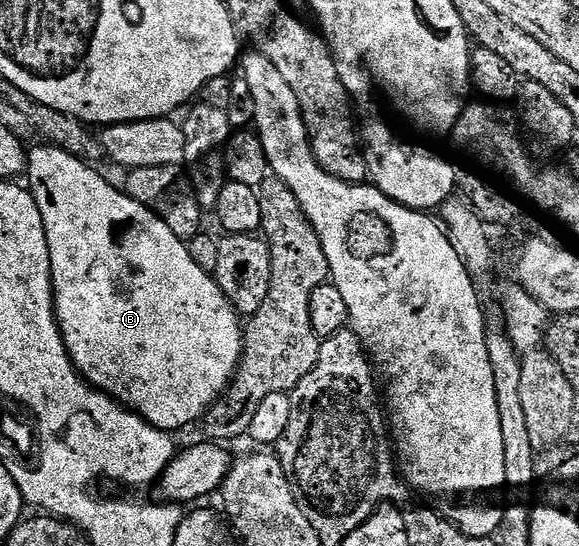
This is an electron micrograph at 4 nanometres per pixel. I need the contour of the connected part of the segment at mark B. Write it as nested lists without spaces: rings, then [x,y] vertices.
[[[34,146],[29,149],[26,161],[25,175],[30,176],[28,191],[34,195],[36,206],[40,206],[40,218],[44,222],[44,230],[48,238],[48,254],[52,262],[52,282],[54,283],[54,314],[58,318],[58,329],[66,343],[70,360],[79,374],[100,392],[117,400],[124,408],[129,408],[140,418],[144,418],[152,426],[162,432],[178,434],[181,428],[194,424],[203,419],[208,411],[223,393],[230,387],[238,363],[242,361],[242,341],[244,339],[244,324],[234,307],[228,302],[220,290],[217,280],[209,271],[206,272],[194,261],[189,252],[187,241],[181,240],[152,210],[140,206],[132,197],[126,195],[121,187],[113,188],[100,173],[97,167],[87,161],[76,158],[64,150],[53,146]]]

